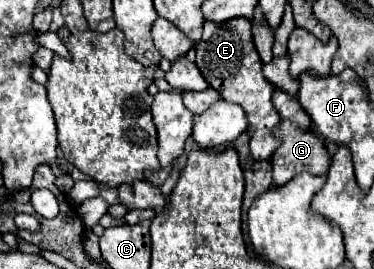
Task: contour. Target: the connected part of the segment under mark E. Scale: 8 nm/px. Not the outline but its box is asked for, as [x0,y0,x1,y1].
[195,16,281,160]

